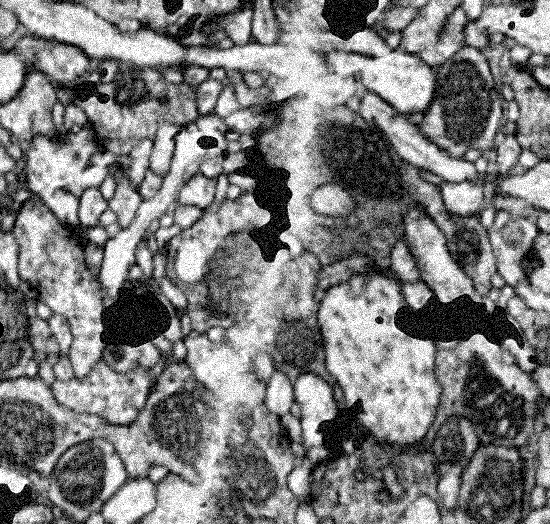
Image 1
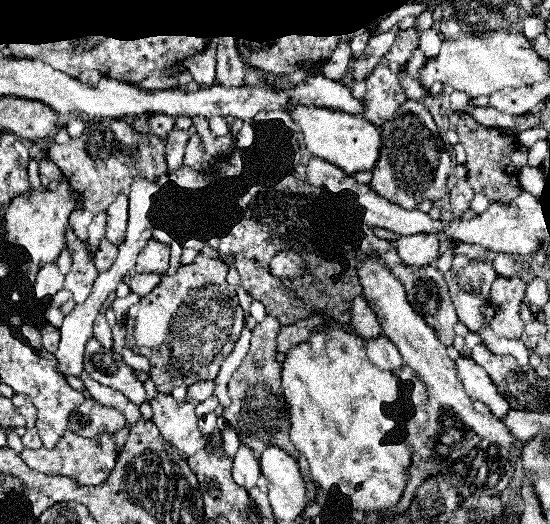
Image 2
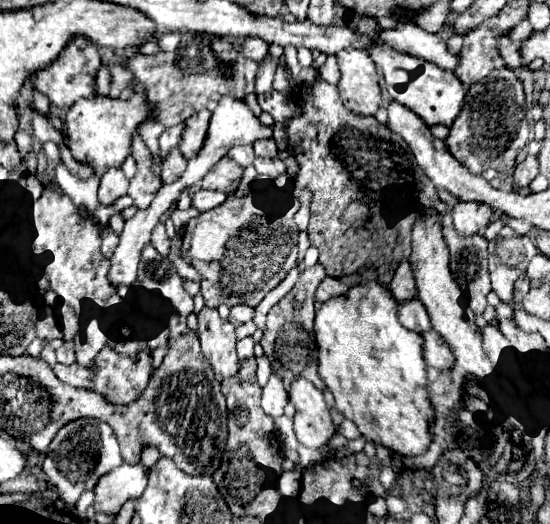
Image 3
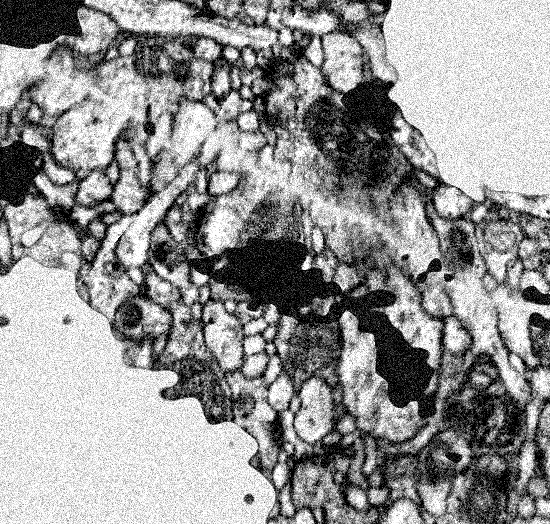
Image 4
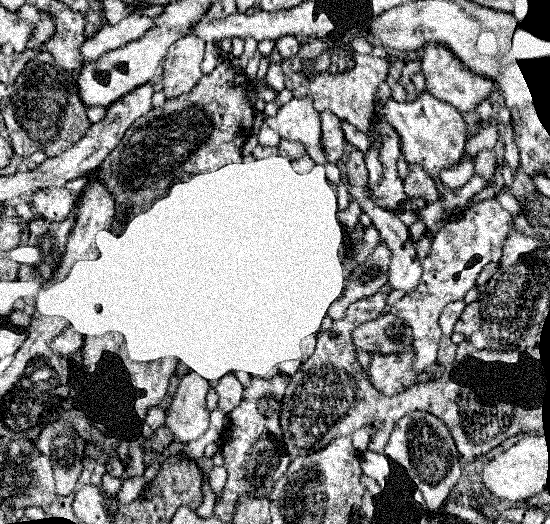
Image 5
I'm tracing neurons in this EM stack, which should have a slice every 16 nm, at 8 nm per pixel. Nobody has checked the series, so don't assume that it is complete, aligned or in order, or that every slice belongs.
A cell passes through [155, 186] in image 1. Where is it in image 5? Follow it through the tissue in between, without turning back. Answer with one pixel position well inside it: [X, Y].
[356, 165]

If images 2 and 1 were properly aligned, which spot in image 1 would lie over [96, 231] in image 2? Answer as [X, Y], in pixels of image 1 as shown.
[141, 161]

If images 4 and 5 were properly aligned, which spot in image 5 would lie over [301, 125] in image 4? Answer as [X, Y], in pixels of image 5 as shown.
[215, 133]

